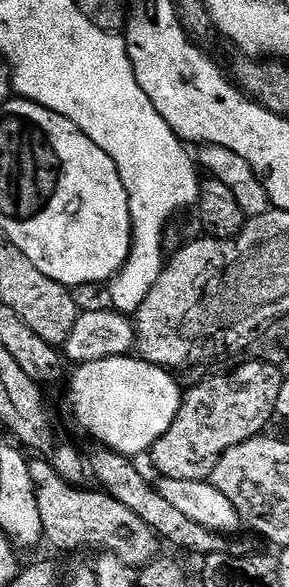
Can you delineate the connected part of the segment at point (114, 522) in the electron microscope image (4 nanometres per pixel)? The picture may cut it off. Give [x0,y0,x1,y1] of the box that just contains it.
[29,459,161,567]

